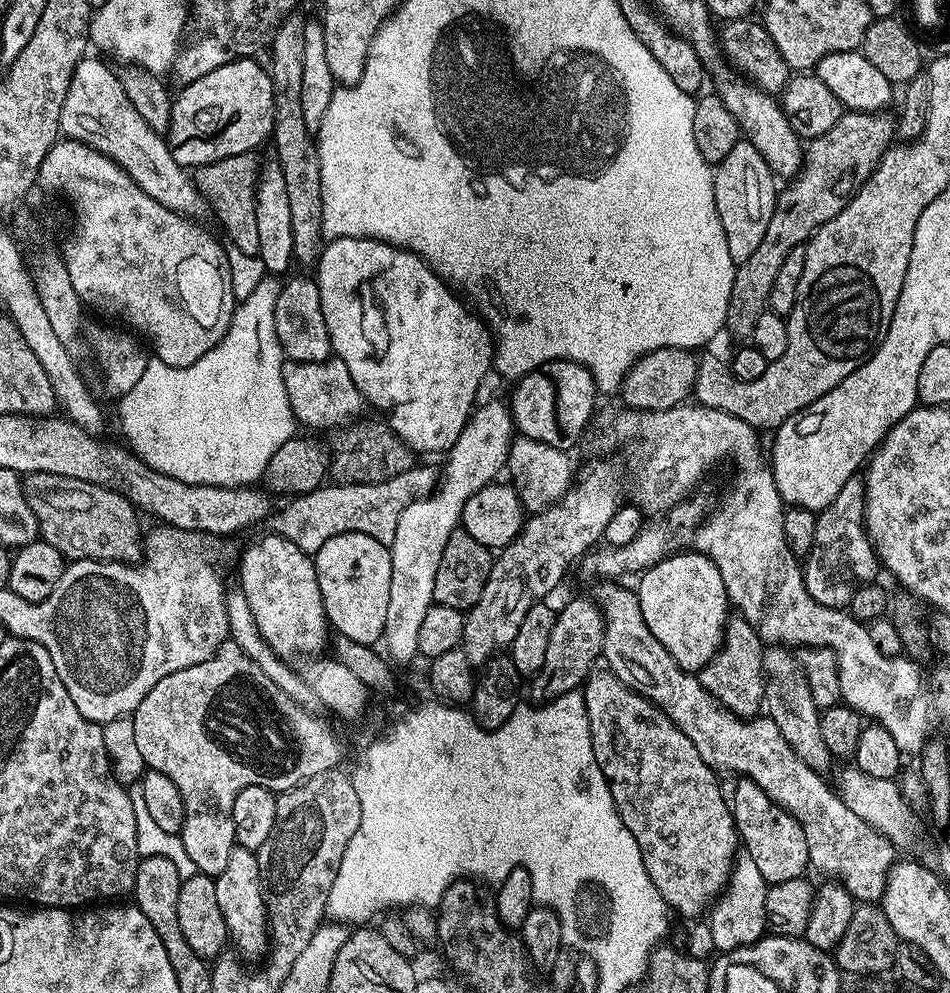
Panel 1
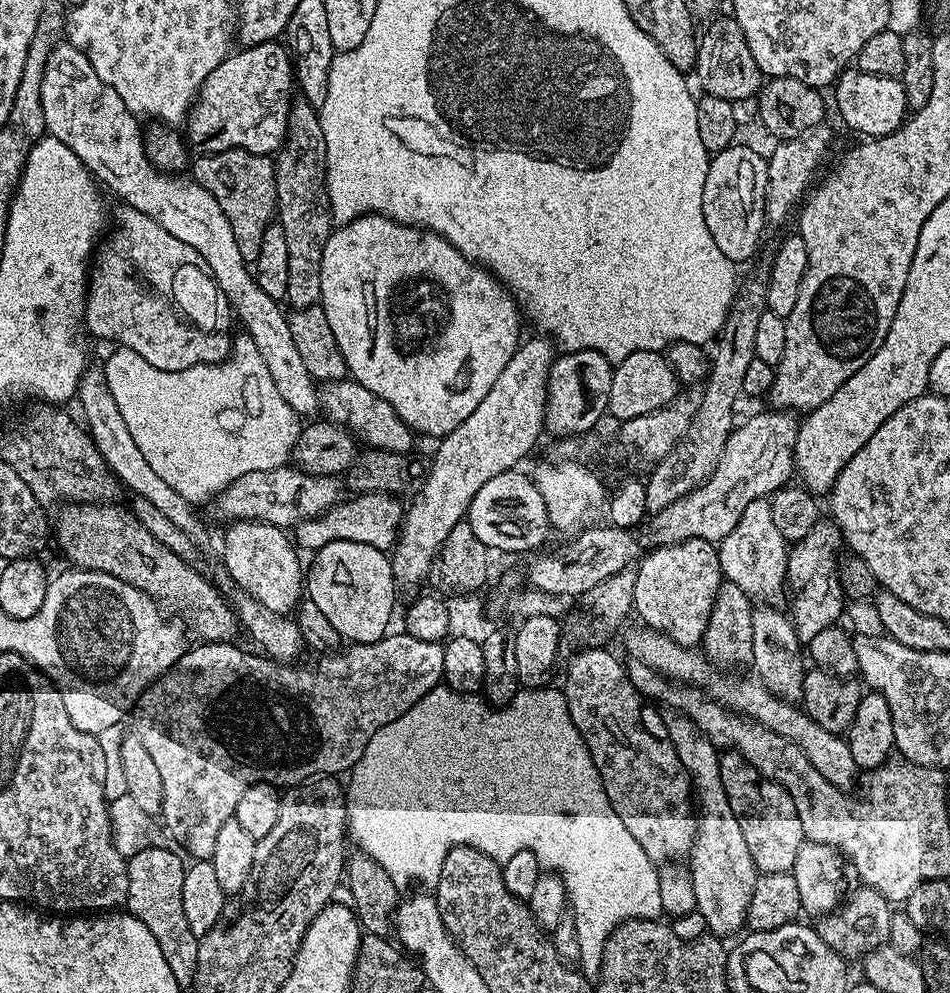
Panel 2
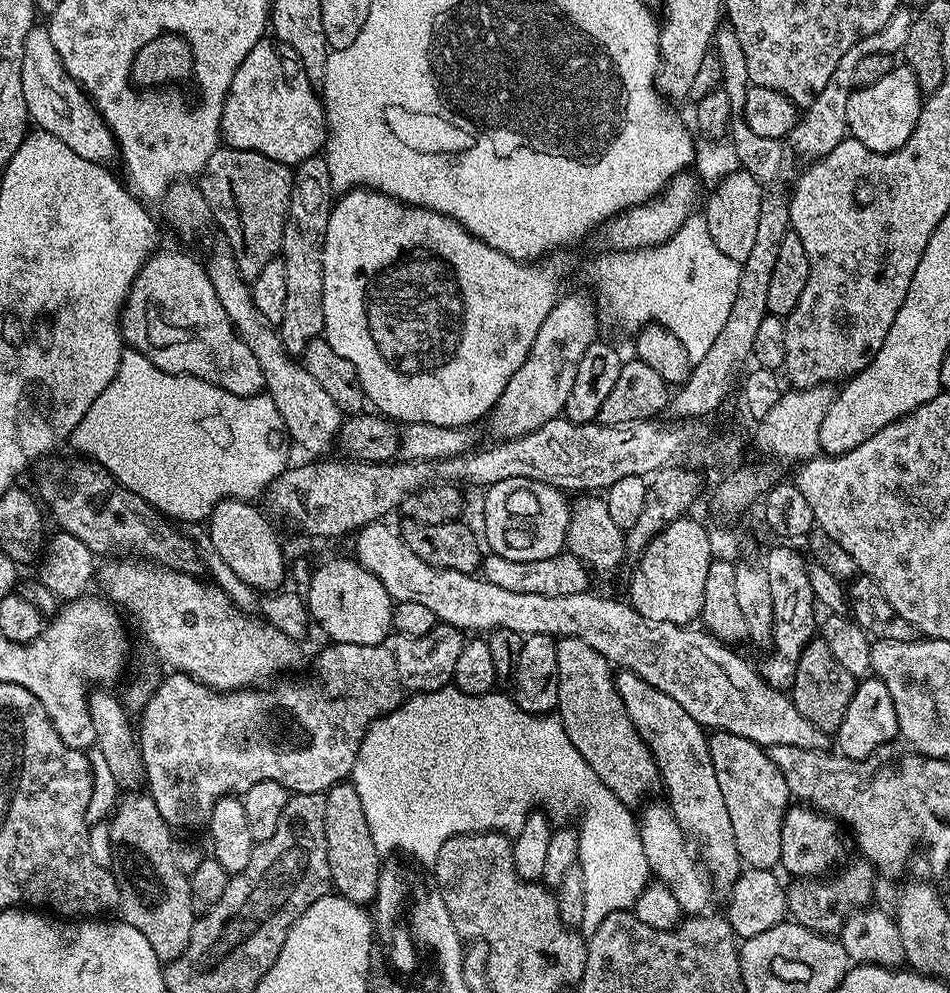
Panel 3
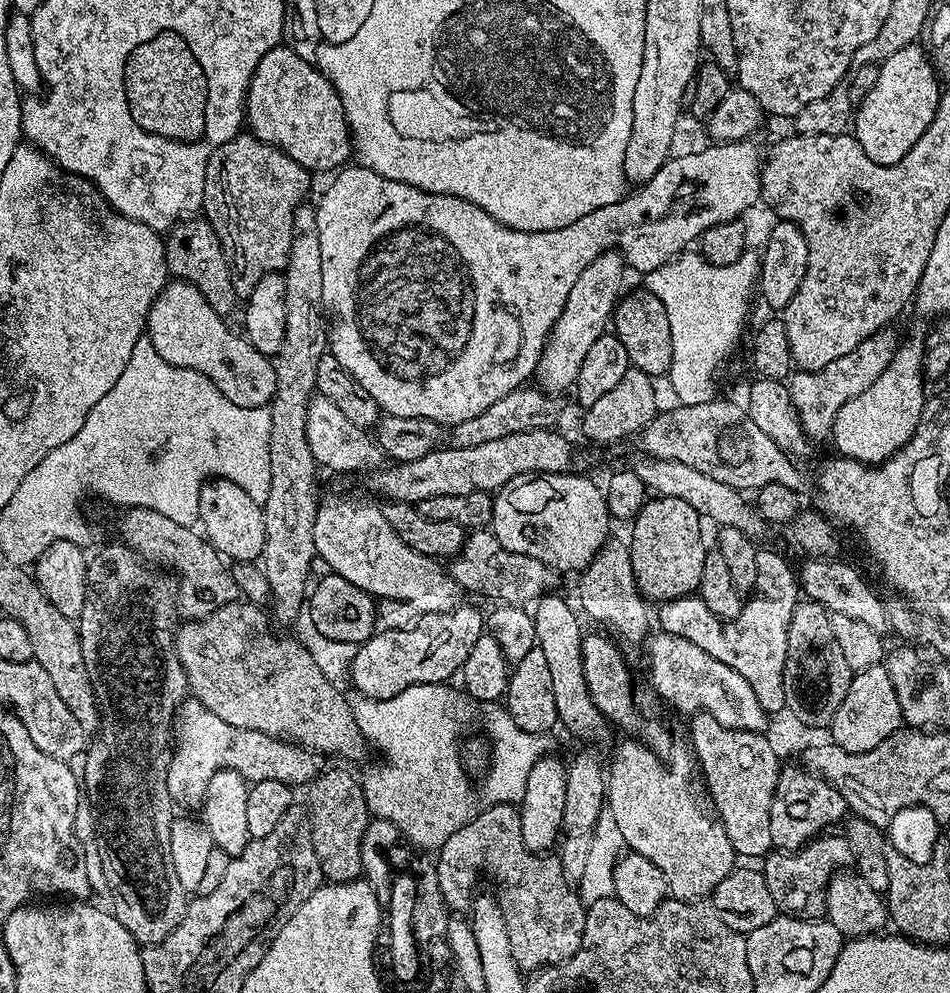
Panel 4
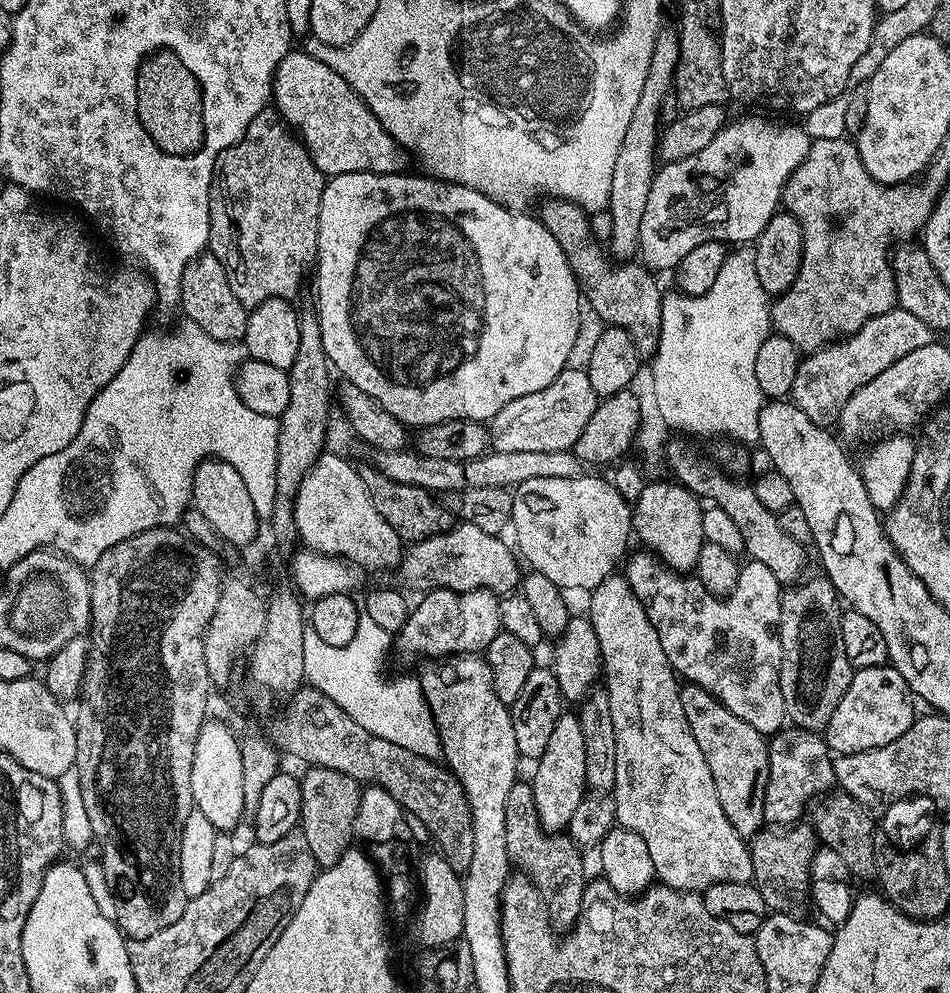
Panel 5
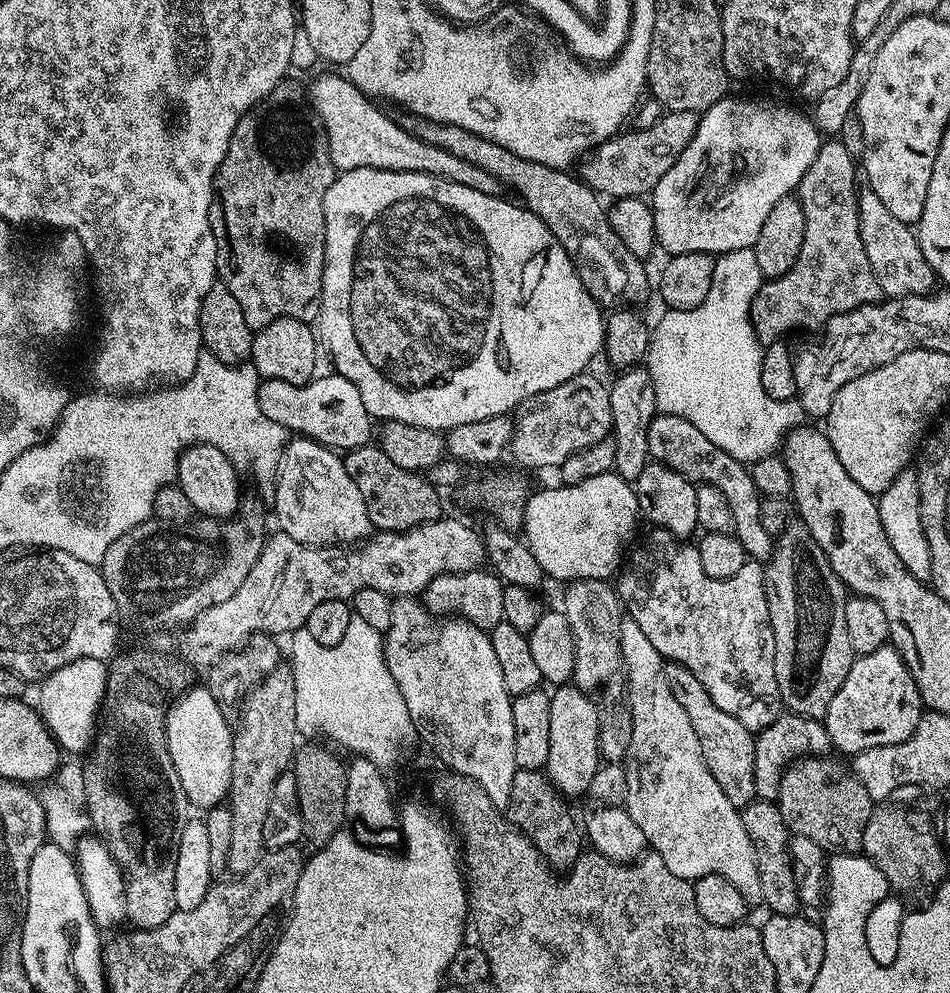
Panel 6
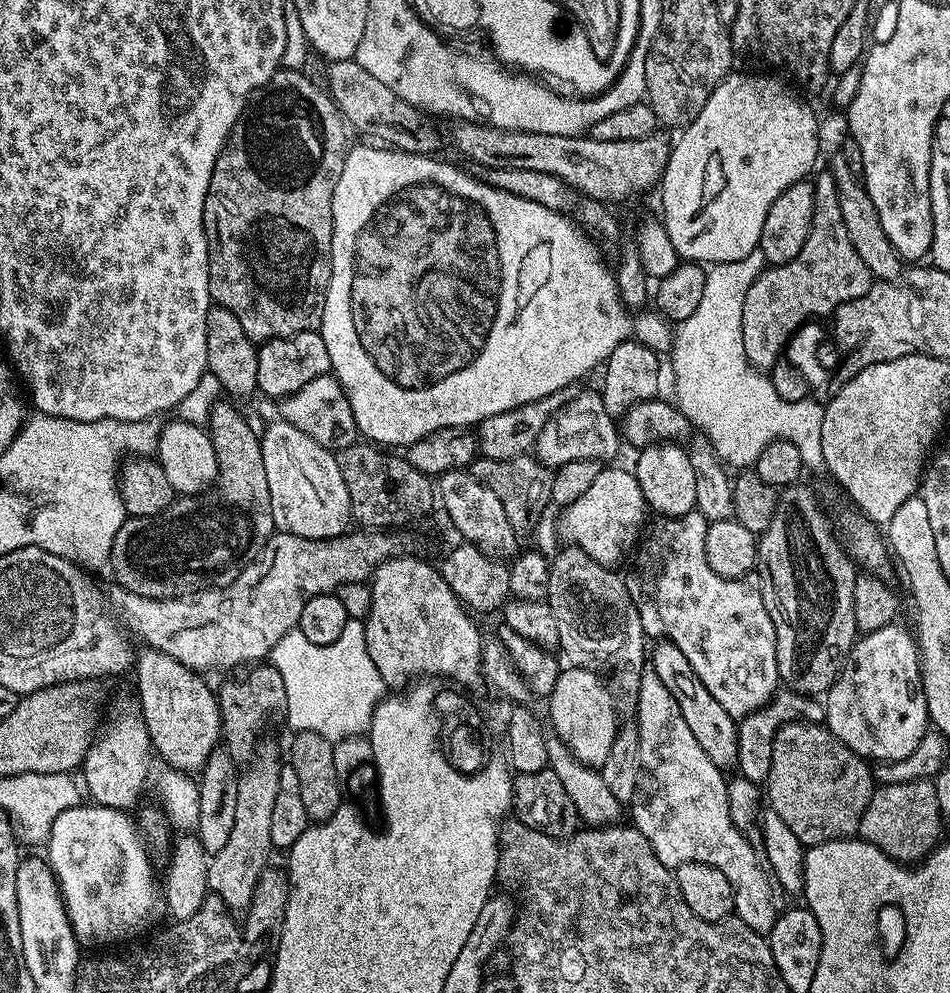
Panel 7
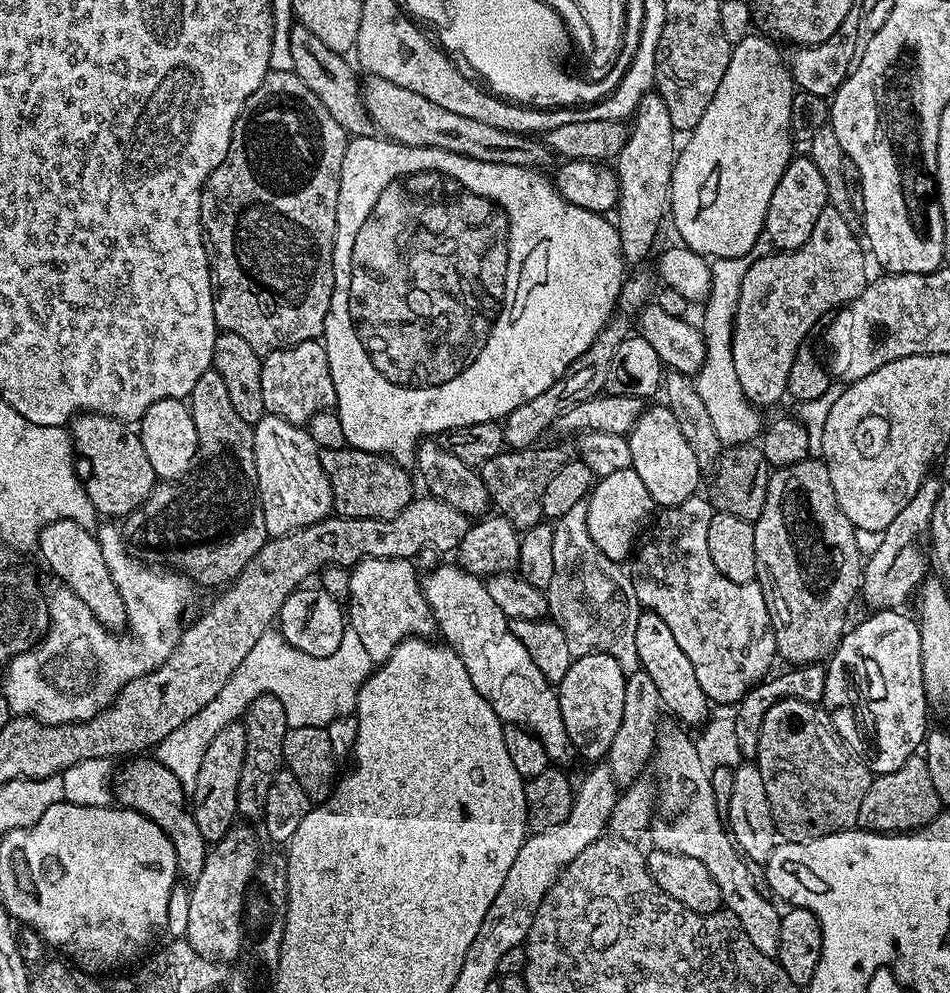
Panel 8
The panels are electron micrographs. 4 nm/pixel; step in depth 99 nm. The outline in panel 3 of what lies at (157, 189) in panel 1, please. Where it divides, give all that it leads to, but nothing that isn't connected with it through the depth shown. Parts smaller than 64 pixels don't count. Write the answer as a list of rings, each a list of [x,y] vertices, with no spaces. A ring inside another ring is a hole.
[[[44,24],[33,25],[23,44],[22,98],[26,102],[29,121],[39,131],[54,134],[54,138],[62,138],[62,142],[66,142],[74,154],[82,154],[82,158],[102,165],[112,162],[108,160],[117,159],[116,139],[100,117],[100,111],[89,100],[88,93],[62,66],[47,25]],[[216,252],[206,260],[208,277],[214,286],[214,294],[218,294],[218,302],[222,302],[222,310],[236,327],[236,333],[250,346],[254,358],[258,358],[258,366],[262,366],[266,395],[278,406],[278,414],[282,414],[284,431],[290,437],[291,443],[305,448],[312,454],[328,454],[337,443],[342,413],[340,407],[322,390],[321,384],[304,369],[303,363],[297,357],[291,356],[280,341],[280,333],[273,325],[258,314],[258,306],[254,306],[251,287],[240,277],[236,265],[236,256],[228,252]]]

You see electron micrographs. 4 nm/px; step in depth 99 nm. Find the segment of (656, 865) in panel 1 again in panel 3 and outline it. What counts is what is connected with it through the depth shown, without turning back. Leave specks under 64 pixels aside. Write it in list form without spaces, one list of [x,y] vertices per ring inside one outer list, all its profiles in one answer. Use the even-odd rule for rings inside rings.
[[[561,636],[556,641],[558,652],[558,715],[570,742],[574,742],[574,750],[586,758],[590,770],[602,778],[602,782],[618,798],[622,804],[635,806],[647,792],[657,791],[660,772],[648,744],[638,734],[634,722],[630,722],[630,714],[626,714],[626,706],[622,706],[622,698],[616,689],[616,678],[613,665],[590,642],[582,642],[582,638]]]

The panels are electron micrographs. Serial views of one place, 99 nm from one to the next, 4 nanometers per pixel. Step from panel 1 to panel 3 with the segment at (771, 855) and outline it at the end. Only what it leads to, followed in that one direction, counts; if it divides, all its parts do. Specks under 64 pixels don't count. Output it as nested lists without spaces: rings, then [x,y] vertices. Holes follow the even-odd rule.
[[[716,730],[708,736],[708,745],[718,787],[722,789],[722,798],[726,798],[741,861],[750,868],[775,869],[782,854],[782,822],[790,807],[790,793],[782,770],[778,770],[767,751],[750,742],[750,738]]]

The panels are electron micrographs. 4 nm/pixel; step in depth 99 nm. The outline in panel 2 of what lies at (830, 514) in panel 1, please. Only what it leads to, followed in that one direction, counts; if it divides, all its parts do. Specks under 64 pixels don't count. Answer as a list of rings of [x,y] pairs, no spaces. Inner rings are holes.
[[[821,518],[814,526],[814,530],[810,530],[810,534],[806,534],[806,538],[795,541],[789,547],[788,565],[786,566],[786,588],[790,593],[790,600],[792,596],[790,619],[796,628],[796,637],[801,642],[807,642],[810,638],[814,638],[814,634],[819,634],[821,630],[833,627],[839,621],[836,619],[839,616],[841,619],[845,615],[846,597],[840,585],[840,573],[838,571],[838,561],[841,559],[841,556],[842,537],[840,530],[828,518]]]

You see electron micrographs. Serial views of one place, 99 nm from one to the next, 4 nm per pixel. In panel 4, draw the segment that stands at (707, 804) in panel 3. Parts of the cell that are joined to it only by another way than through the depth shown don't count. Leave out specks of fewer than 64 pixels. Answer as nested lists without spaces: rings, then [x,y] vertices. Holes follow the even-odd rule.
[[[585,635],[582,642],[582,674],[586,674],[586,686],[590,690],[590,698],[594,702],[594,706],[598,706],[598,710],[602,710],[604,717],[613,725],[616,724],[620,728],[625,728],[625,733],[635,734],[639,739],[657,756],[664,758],[673,751],[672,736],[659,724],[656,720],[644,720],[642,713],[636,709],[636,692],[632,689],[632,672],[628,669],[628,664],[624,661],[621,645],[615,639],[604,636]]]

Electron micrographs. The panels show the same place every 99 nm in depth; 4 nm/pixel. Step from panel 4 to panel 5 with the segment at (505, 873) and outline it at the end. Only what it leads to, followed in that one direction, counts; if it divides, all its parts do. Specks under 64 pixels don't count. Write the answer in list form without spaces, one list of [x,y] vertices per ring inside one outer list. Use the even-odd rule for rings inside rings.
[[[518,782],[506,794],[506,850],[509,861],[531,880],[548,909],[553,929],[568,930],[576,923],[584,897],[584,860],[580,845],[564,832],[548,832],[534,810],[534,790],[531,783]]]

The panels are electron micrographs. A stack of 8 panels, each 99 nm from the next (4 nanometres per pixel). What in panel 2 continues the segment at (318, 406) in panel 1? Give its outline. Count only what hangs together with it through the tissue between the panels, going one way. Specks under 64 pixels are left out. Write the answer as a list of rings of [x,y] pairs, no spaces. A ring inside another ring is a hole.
[[[345,378],[327,381],[319,389],[318,404],[322,412],[324,408],[323,415],[327,419],[334,421],[335,424],[341,424],[357,437],[363,438],[364,436],[368,448],[381,448],[387,452],[411,453],[412,439],[414,439],[412,428],[406,426],[406,422],[402,422],[402,418],[398,418],[394,406],[390,406],[390,402],[386,402],[386,398],[378,398],[378,394],[366,390],[366,386],[362,386],[356,380]]]

